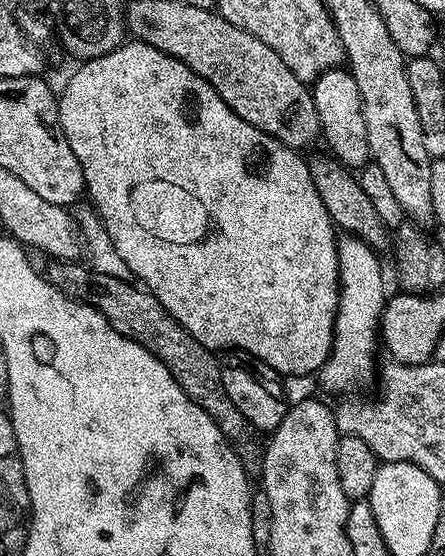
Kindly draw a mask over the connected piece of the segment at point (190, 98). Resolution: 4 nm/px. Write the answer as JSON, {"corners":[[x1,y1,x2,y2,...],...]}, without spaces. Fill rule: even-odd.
{"corners":[[140,40,126,41,103,56,82,61,74,69,67,88,60,91,57,100,57,120,61,123,61,130,65,134,67,144,71,144,71,152,75,152,75,156,81,165,81,171,85,177,87,198,90,198,88,201,91,203,97,217,101,219,101,224,105,227,107,236,111,236,111,244,115,244,115,252,119,252,120,258,123,259,123,264,127,264,130,275,144,289,148,290,150,294,154,294,157,297,159,304,163,304,163,308,167,308,169,315,182,328,187,332,191,332,191,336,195,336,195,340,199,340,199,344,203,344,208,350,250,354,252,358,257,358,263,364,271,367,279,376,286,376,288,374,316,375,318,373,332,350,333,325,337,319,337,295,339,293,339,283,337,280,337,239,339,234,333,225,333,221,329,218,327,208,323,208,323,200,319,200,319,192,315,188,315,180,311,180,308,161,298,151,292,150,289,146,284,146,279,138,272,138,266,134,259,133,247,120,235,116,235,112,231,112,231,108,227,108,227,104,219,96,219,92,215,92,215,88,211,88,211,84,207,84,207,80,203,80,203,76,196,74,186,62,172,58,170,54,164,54,159,48,155,48,151,44]]}

